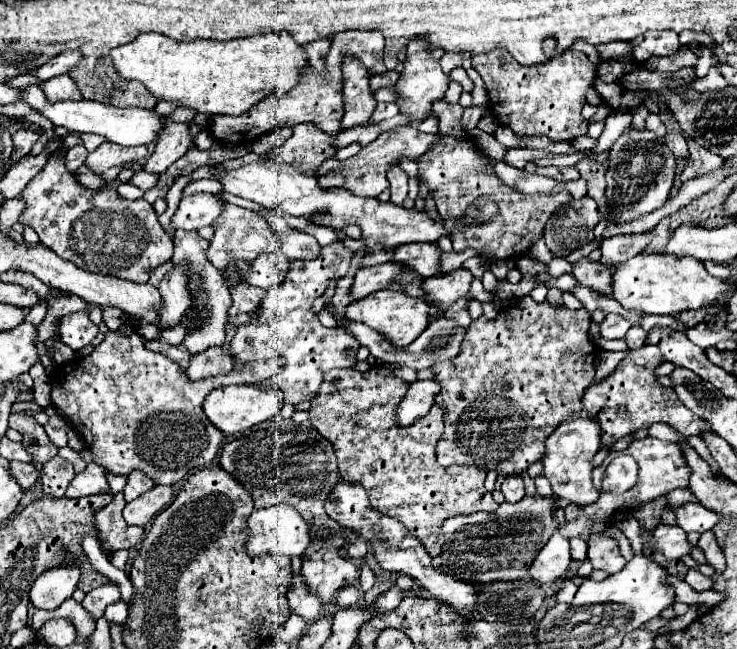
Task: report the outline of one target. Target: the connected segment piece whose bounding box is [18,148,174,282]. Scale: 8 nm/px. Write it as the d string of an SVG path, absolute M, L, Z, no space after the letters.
M66 148L50 154L42 172L20 192L26 208L18 222L34 228L46 248L78 268L130 282L148 282L150 270L169 261L174 252L174 243L160 226L152 204L146 200L126 200L110 188L84 188L76 174L66 170L64 156Z

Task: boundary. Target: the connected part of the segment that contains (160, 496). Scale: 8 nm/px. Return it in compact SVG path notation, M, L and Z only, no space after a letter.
M154 486L144 496L138 496L136 500L124 506L124 512L122 512L124 520L128 524L144 528L154 520L154 516L158 516L170 504L172 496L174 496L172 486Z

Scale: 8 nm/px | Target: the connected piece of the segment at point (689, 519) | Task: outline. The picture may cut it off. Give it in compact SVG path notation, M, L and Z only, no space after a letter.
M696 502L680 506L678 510L674 510L674 514L676 526L680 526L684 532L706 532L718 524L718 514Z

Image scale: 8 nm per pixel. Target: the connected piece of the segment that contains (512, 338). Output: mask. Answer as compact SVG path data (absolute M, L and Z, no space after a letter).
M530 296L520 298L512 308L508 308L506 312L500 312L496 320L486 320L484 316L474 320L468 326L466 332L466 340L462 344L462 354L450 362L444 364L434 364L434 370L438 372L438 384L442 386L442 392L436 398L436 404L442 406L444 410L444 434L438 442L436 454L438 454L438 464L440 466L452 466L452 464L474 464L482 470L496 470L496 472L506 472L506 474L518 474L522 470L526 470L532 462L540 460L546 446L546 438L558 428L558 424L570 416L570 412L578 412L582 410L582 394L584 390L594 382L594 360L596 360L596 346L588 340L588 318L590 314L582 308L582 310L568 310L568 308L552 308L548 302L544 304L536 304Z

